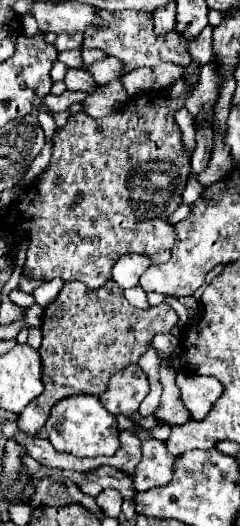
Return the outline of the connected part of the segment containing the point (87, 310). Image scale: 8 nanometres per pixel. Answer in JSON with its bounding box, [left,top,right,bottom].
[19,281,179,435]

